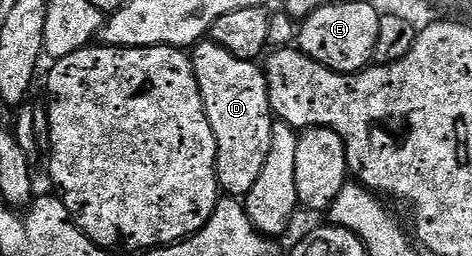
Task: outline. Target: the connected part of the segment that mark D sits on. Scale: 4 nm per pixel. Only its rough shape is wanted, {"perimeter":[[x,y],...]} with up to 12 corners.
{"perimeter":[[212,42],[191,59],[217,182],[244,198],[275,123],[265,73]]}

